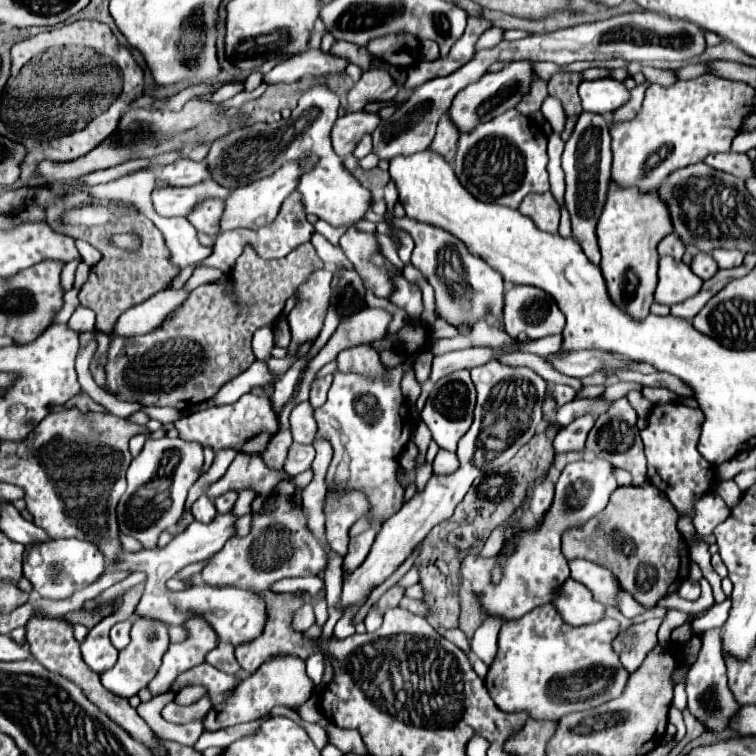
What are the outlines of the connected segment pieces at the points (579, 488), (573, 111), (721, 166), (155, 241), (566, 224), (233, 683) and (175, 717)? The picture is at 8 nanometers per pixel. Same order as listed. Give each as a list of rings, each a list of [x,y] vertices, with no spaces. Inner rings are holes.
[[[604,459],[576,461],[566,465],[556,483],[554,501],[550,509],[544,513],[542,521],[534,529],[520,527],[516,535],[506,539],[506,547],[514,549],[506,549],[494,557],[468,555],[462,561],[460,575],[486,613],[504,619],[518,619],[534,607],[552,603],[560,597],[562,585],[570,577],[568,561],[560,553],[562,533],[572,527],[582,527],[586,521],[594,519],[598,513],[604,511],[610,493],[618,487],[610,469],[612,465],[608,465]],[[496,567],[500,567],[502,573],[502,579],[498,583],[492,581],[492,571]]]
[[[556,73],[548,81],[548,93],[556,99],[560,99],[564,113],[566,113],[566,125],[562,131],[562,141],[570,137],[570,131],[574,129],[578,115],[582,113],[580,97],[578,97],[578,85],[580,85],[580,73]]]
[[[710,153],[704,159],[704,163],[710,165],[712,169],[730,173],[734,177],[742,179],[750,177],[750,159],[744,153]]]
[[[130,211],[118,223],[108,223],[102,227],[70,227],[70,231],[66,231],[66,235],[86,239],[92,247],[96,247],[102,253],[102,259],[96,265],[92,265],[90,275],[78,295],[80,305],[96,311],[96,329],[110,331],[116,317],[120,313],[124,313],[124,309],[128,309],[136,303],[142,303],[156,291],[166,289],[166,283],[178,275],[178,269],[168,263],[168,249],[164,245],[162,233],[142,213]],[[116,233],[136,233],[140,237],[140,247],[136,251],[114,247],[110,243],[110,237]]]
[[[565,205],[560,208],[560,213],[561,217],[558,232],[562,237],[566,238],[572,233],[570,214],[568,213]]]
[[[202,663],[202,665],[196,665],[194,669],[178,675],[178,679],[170,685],[170,691],[178,693],[184,687],[194,687],[194,685],[206,687],[206,695],[210,697],[212,705],[220,705],[238,687],[238,677],[228,675],[224,671],[218,671],[216,667],[212,667],[208,663]]]
[[[202,697],[198,703],[190,705],[190,707],[180,707],[176,703],[168,703],[162,711],[162,717],[170,723],[190,723],[192,719],[204,717],[210,711],[210,701],[206,697]]]

